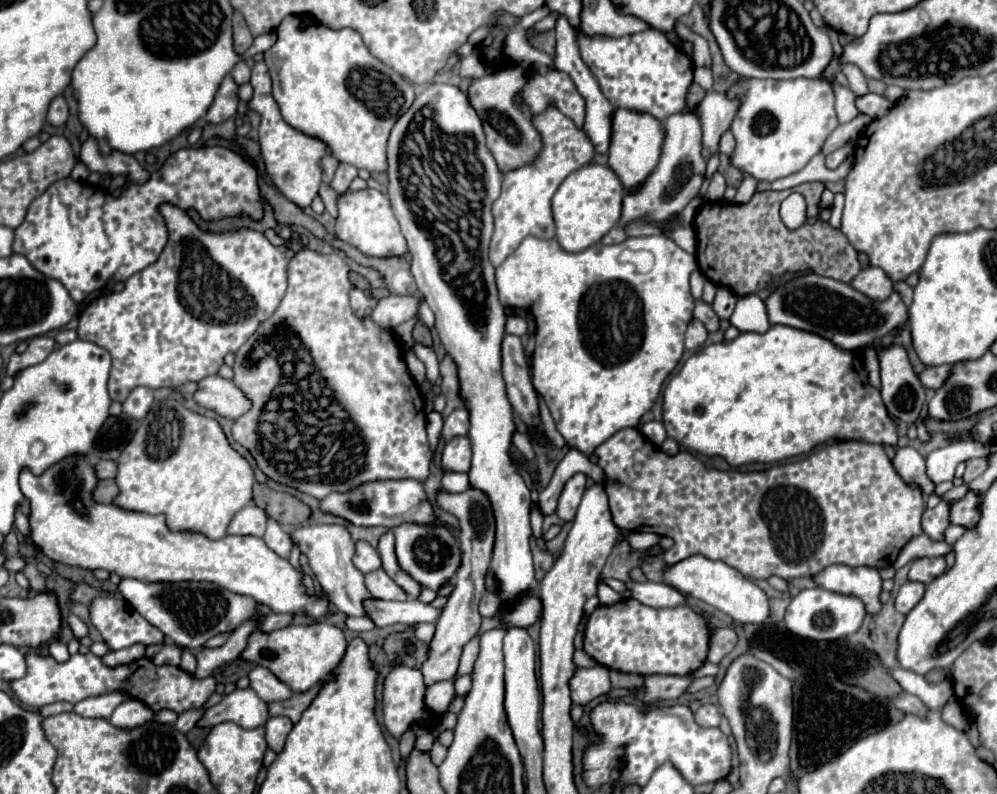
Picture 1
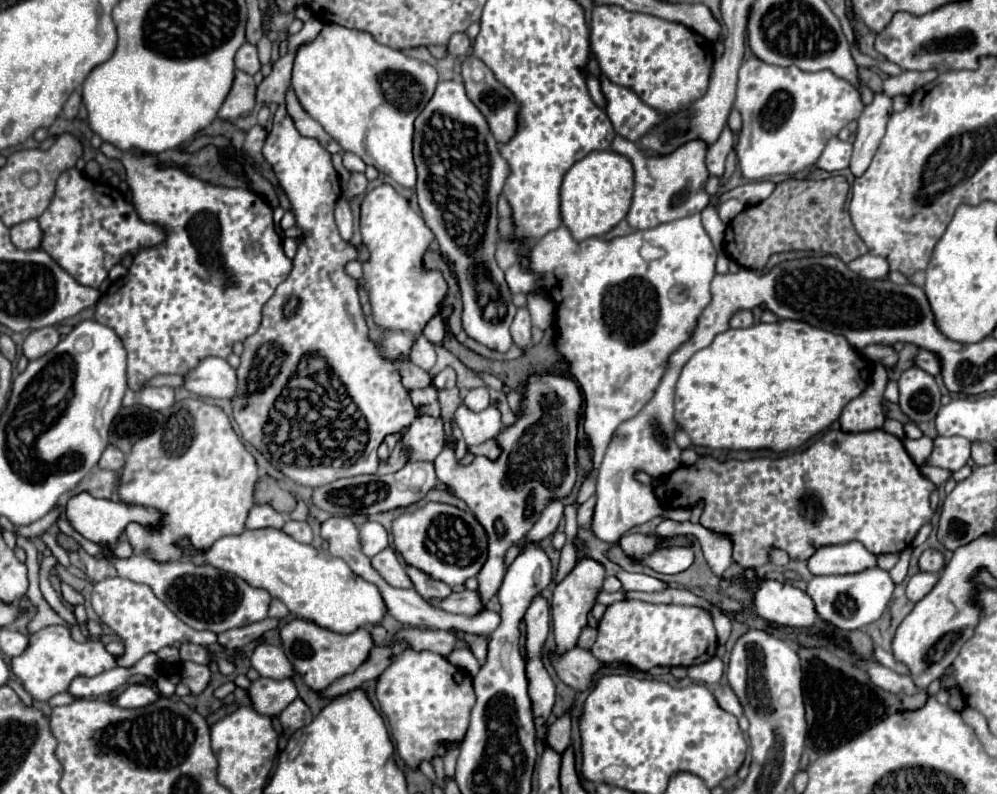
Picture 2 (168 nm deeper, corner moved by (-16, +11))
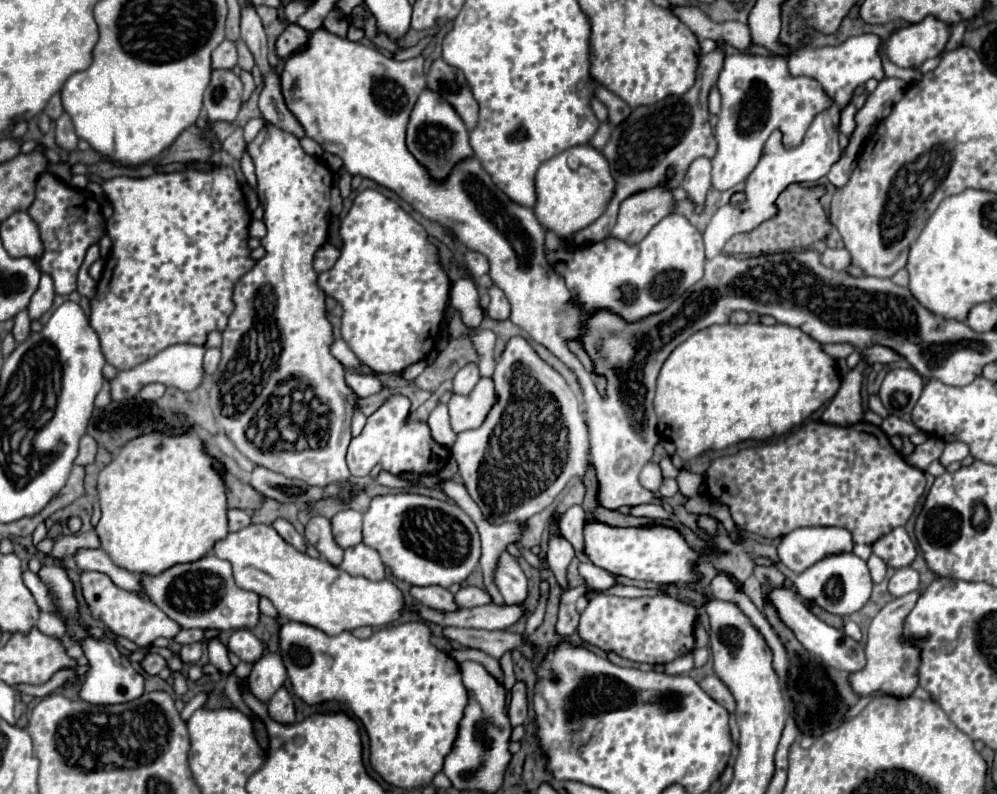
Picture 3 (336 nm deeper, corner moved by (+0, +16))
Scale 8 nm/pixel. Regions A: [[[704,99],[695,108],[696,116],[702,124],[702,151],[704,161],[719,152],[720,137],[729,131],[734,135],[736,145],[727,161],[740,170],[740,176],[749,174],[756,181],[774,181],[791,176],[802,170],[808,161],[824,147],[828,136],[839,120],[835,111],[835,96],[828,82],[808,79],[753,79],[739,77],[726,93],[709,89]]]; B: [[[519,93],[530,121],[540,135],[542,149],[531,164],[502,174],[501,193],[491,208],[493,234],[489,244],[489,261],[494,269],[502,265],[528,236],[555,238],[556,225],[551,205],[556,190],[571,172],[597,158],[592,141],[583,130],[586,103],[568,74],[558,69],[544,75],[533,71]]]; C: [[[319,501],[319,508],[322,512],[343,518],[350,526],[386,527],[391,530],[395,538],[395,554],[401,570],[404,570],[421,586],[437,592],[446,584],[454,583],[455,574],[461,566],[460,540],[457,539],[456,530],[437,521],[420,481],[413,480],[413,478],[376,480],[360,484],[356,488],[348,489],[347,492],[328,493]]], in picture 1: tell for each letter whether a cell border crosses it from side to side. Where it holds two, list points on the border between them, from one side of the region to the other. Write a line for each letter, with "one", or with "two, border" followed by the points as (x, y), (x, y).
A: two, border (725, 95), (734, 98), (738, 103), (735, 115), (729, 125), (729, 130)
B: two, border (529, 114), (539, 113), (552, 104), (578, 126), (582, 127)
C: two, border (437, 523), (407, 522), (400, 523), (390, 529)

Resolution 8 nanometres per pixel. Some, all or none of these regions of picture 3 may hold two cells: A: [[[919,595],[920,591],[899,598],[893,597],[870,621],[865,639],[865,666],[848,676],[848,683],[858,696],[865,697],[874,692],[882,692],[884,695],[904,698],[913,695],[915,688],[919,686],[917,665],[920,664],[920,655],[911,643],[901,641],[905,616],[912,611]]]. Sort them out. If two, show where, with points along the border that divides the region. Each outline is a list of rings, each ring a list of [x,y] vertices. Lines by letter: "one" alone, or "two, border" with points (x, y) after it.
A: one

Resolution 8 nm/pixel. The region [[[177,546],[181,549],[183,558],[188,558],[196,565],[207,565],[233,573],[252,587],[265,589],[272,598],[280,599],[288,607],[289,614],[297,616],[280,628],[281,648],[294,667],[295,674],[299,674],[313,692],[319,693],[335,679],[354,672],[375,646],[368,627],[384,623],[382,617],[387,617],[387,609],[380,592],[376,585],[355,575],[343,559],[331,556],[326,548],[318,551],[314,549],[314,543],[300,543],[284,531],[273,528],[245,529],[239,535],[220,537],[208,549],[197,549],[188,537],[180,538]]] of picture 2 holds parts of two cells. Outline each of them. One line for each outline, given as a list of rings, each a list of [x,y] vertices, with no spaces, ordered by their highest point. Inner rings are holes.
[[[245,529],[239,535],[220,537],[208,549],[197,549],[195,545],[192,545],[188,537],[180,538],[177,541],[177,546],[181,549],[182,557],[188,558],[192,563],[200,566],[207,565],[221,569],[224,572],[233,573],[234,576],[247,581],[252,587],[265,589],[272,598],[280,599],[288,607],[289,614],[292,613],[297,618],[313,621],[316,625],[336,633],[353,633],[359,627],[384,623],[382,617],[384,619],[387,617],[387,609],[376,585],[355,575],[343,559],[331,556],[326,548],[318,551],[318,549],[314,549],[314,543],[304,544],[295,541],[280,529]]]
[[[296,617],[283,625],[279,633],[282,640],[281,648],[294,667],[295,674],[299,674],[306,685],[317,693],[323,691],[335,679],[354,672],[375,646],[367,626],[359,627],[353,633],[343,634],[320,627],[313,621]]]

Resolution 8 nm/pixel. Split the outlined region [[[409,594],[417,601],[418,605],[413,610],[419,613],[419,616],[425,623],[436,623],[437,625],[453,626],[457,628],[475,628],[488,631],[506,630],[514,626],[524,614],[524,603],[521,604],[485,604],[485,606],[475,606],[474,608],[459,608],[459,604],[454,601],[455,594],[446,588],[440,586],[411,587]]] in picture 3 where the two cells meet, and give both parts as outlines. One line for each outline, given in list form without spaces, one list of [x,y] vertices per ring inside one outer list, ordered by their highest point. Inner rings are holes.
[[[440,586],[411,587],[409,594],[419,604],[442,613],[459,611],[459,604],[454,601],[455,594]]]
[[[524,603],[521,604],[485,604],[474,608],[459,608],[459,611],[442,613],[433,611],[421,604],[415,605],[413,610],[425,623],[453,626],[457,628],[475,628],[488,631],[506,630],[514,626],[524,614]]]

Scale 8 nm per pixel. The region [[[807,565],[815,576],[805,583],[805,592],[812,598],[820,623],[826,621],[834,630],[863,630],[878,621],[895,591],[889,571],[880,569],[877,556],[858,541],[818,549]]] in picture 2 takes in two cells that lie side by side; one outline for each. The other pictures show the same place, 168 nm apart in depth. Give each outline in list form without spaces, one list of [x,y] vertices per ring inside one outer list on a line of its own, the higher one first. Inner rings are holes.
[[[858,541],[846,545],[818,549],[807,562],[808,570],[815,576],[851,575],[865,569],[876,568],[877,556],[867,551]]]
[[[880,567],[865,569],[851,575],[814,576],[805,583],[805,592],[812,598],[820,623],[826,621],[834,625],[834,630],[863,630],[878,621],[890,602],[895,582],[889,571]]]

